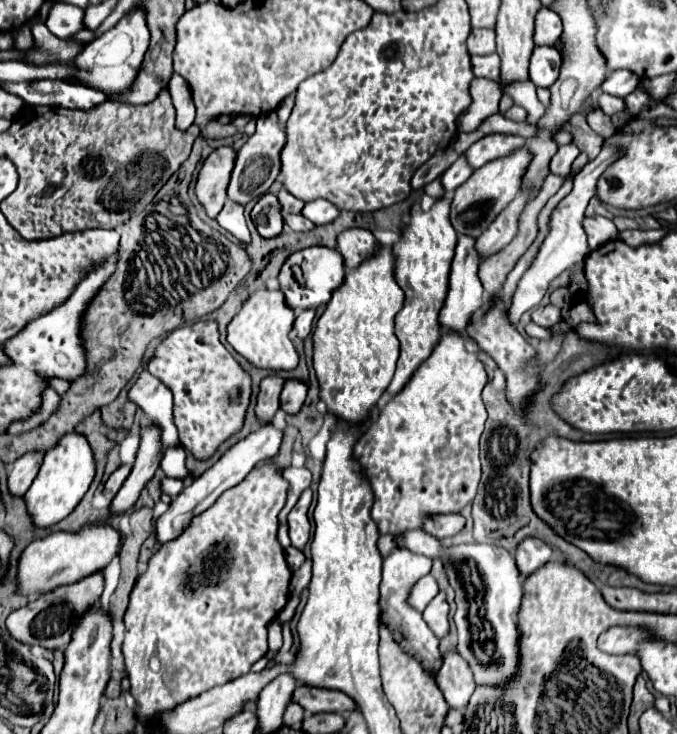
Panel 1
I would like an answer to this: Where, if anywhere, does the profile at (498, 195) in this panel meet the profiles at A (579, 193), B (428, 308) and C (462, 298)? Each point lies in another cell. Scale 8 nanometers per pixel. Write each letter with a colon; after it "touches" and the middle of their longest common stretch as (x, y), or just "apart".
A: apart
B: touches (448, 217)
C: touches (466, 236)

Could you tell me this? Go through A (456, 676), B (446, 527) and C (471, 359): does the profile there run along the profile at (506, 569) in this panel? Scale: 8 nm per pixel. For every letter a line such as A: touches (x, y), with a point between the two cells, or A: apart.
A: touches (469, 666)
B: touches (431, 534)
C: touches (409, 530)

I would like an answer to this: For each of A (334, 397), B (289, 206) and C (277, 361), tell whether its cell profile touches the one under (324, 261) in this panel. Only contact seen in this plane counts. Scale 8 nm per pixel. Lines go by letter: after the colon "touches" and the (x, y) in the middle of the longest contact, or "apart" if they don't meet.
A: touches (337, 288)
B: apart
C: touches (289, 305)

